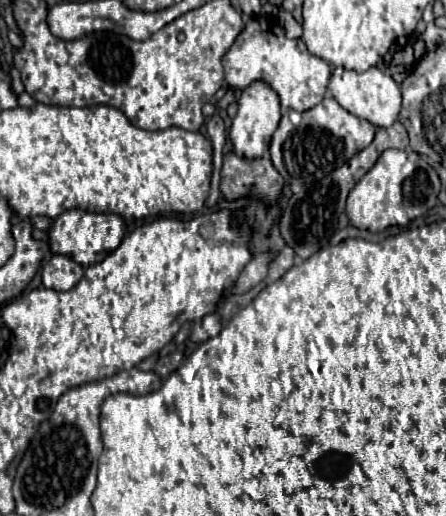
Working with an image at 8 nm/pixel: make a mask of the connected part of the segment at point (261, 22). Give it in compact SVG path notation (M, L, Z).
M251 17L241 35L231 45L229 53L223 57L225 81L231 87L245 89L255 79L261 79L277 91L283 107L291 107L295 111L311 109L313 105L321 103L319 97L325 97L331 67L323 59L309 53L301 39L287 39L281 31L283 29L269 17Z

